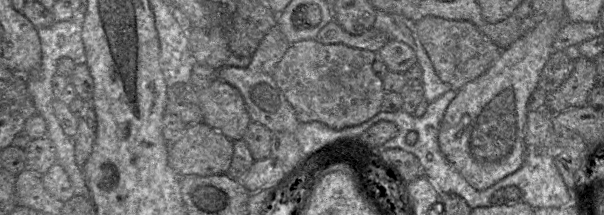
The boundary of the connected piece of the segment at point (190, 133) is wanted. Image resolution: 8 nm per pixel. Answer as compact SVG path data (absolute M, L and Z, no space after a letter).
M204 122L188 125L184 135L169 144L169 164L180 176L210 176L227 173L233 156L233 141Z

